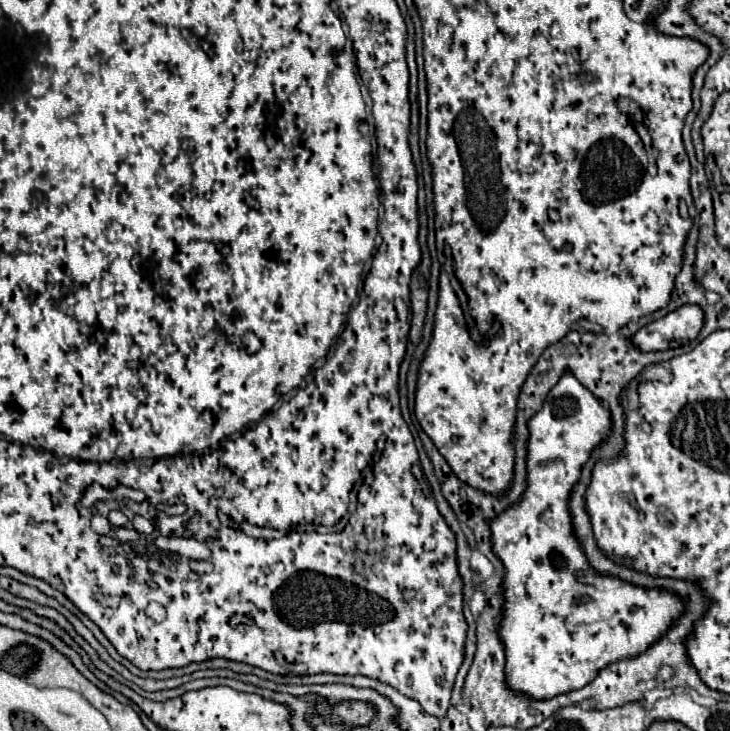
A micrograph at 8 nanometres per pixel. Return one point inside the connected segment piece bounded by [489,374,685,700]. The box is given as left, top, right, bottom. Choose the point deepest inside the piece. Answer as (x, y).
(553, 645)

